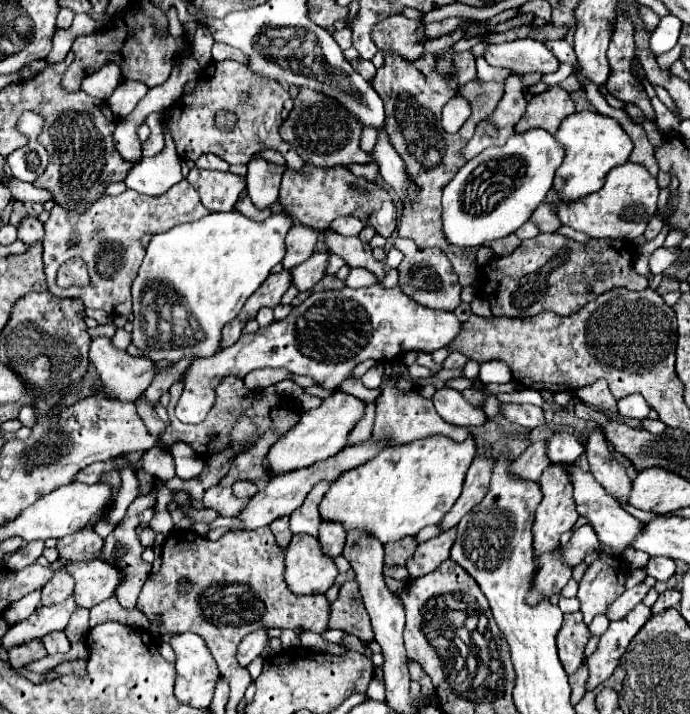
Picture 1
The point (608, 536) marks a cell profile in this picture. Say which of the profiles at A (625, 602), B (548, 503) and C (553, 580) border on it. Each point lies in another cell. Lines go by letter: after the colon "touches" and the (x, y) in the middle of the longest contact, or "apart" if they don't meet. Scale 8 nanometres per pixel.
A: apart
B: touches (572, 491)
C: apart

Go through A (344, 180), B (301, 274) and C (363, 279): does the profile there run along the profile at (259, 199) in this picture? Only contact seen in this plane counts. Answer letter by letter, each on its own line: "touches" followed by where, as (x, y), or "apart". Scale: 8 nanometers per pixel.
A: touches (280, 185)
B: apart
C: apart

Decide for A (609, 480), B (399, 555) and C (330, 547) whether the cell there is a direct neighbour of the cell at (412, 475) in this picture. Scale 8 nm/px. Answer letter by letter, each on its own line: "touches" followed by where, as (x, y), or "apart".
A: apart
B: touches (399, 539)
C: touches (335, 522)

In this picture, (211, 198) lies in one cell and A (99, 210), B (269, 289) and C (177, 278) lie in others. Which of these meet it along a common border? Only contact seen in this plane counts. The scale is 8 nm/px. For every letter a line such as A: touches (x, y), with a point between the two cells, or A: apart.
A: touches (198, 195)
B: apart
C: touches (222, 211)

